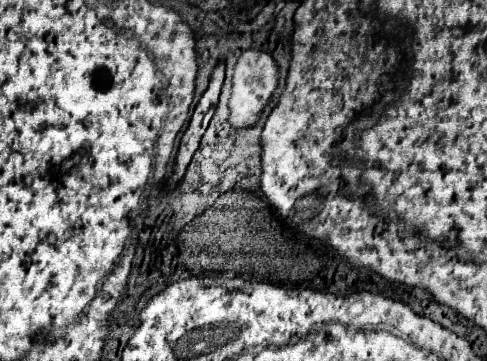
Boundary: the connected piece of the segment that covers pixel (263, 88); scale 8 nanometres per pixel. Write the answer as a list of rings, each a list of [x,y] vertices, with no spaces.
[[[260,50],[242,52],[242,56],[236,62],[234,78],[232,78],[232,96],[230,96],[230,104],[228,104],[230,126],[234,130],[252,128],[258,122],[264,106],[270,102],[276,86],[278,86],[278,70],[276,70],[272,56],[268,52],[260,52]]]

